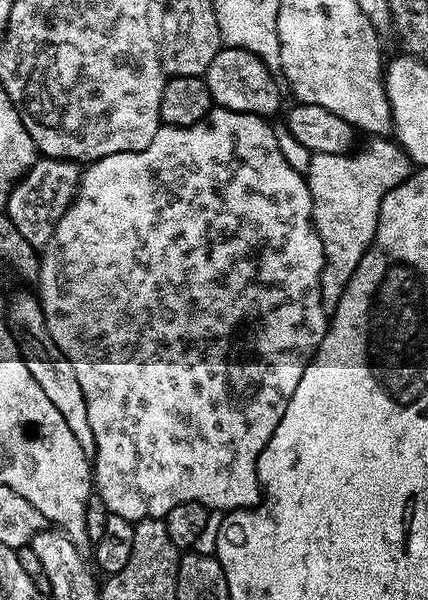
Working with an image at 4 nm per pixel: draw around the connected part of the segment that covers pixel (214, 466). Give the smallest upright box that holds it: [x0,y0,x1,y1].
[38,107,330,522]

